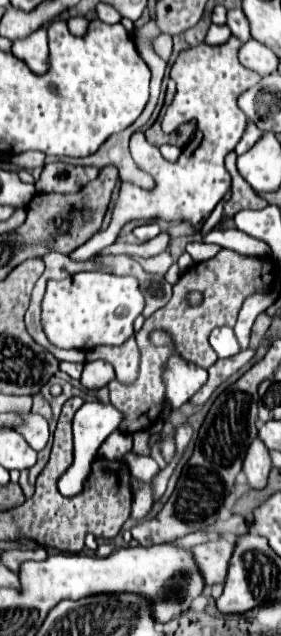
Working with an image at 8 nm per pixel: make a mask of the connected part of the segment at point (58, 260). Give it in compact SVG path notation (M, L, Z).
M50 252L44 256L44 290L46 290L46 282L48 280L64 280L66 276L72 276L80 270L84 270L86 262L74 262L70 256L64 256L60 252Z

